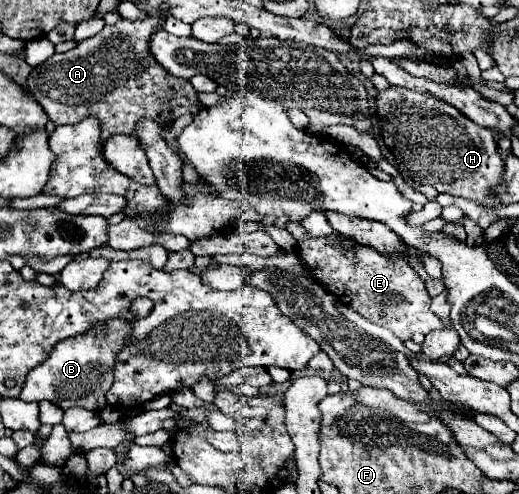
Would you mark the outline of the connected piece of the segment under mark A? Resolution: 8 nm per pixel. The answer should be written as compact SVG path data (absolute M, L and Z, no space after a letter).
M147 16L139 22L119 20L113 26L105 26L99 34L83 40L75 50L53 54L33 68L27 80L29 92L55 124L75 124L83 116L97 116L101 120L103 142L113 134L133 136L135 122L141 116L167 126L181 114L197 114L201 104L197 102L197 92L191 82L169 74L149 54L147 40L159 30L163 20L165 16Z

